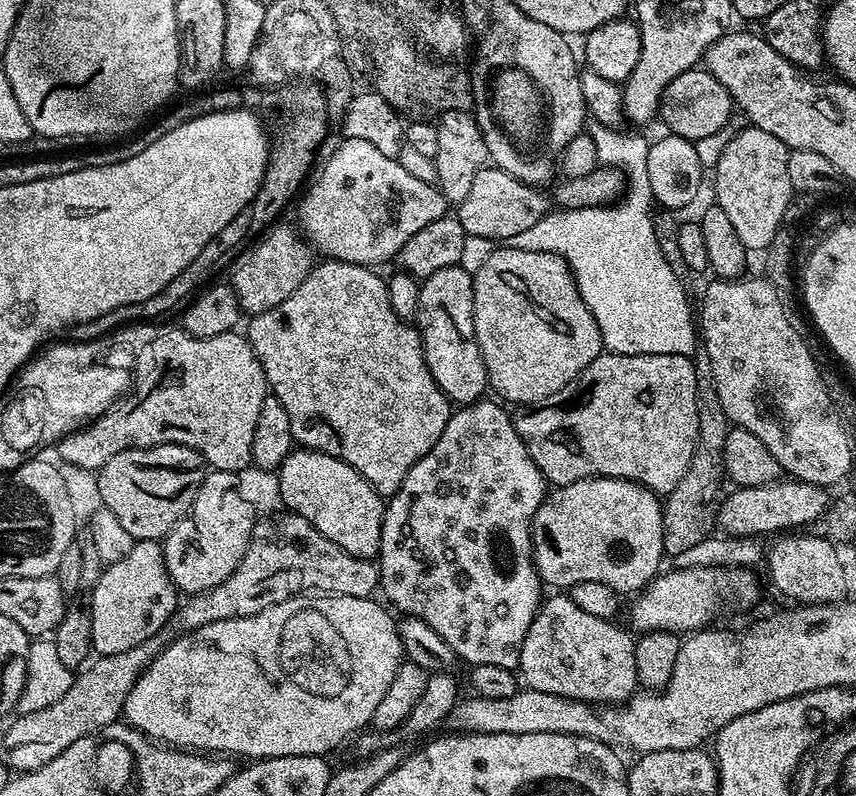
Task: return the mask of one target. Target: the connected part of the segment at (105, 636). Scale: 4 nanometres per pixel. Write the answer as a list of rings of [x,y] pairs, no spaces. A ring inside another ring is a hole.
[[[138,540],[135,541],[126,554],[126,558],[121,558],[118,562],[107,565],[101,571],[96,585],[90,589],[92,604],[90,611],[92,613],[92,650],[93,653],[101,656],[110,654],[122,654],[126,650],[134,650],[142,642],[146,642],[154,634],[166,626],[166,622],[176,613],[178,607],[178,589],[176,583],[170,578],[166,570],[164,561],[164,549],[157,541]]]

